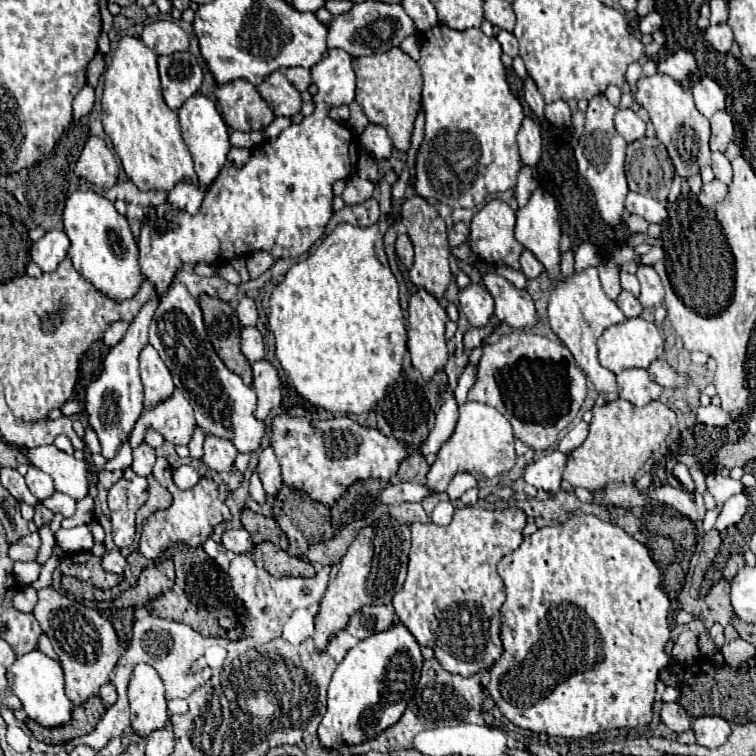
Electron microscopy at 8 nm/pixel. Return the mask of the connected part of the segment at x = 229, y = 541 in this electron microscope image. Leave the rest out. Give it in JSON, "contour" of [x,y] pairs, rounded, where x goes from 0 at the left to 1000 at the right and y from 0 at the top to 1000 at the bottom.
{"contour":[[[304,698],[304,701],[294,704],[294,722],[304,730],[312,730],[312,733],[331,733],[336,717],[323,698],[317,698],[317,701]]]}

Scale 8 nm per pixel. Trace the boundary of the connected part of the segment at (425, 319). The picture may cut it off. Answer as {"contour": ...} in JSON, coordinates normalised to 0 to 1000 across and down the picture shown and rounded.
{"contour":[[[556,381],[550,389],[542,392],[540,399],[540,463],[545,471],[545,484],[561,497],[561,503],[569,503],[593,476],[593,463],[590,463],[590,450],[587,450],[587,434],[590,434],[593,418],[587,405],[579,399],[577,392]]]}

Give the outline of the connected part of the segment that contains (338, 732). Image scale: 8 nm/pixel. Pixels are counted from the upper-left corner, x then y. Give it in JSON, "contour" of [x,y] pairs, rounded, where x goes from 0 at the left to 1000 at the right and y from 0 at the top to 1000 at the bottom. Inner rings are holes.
{"contour":[[[529,820],[513,833],[476,847],[439,892],[434,907],[434,939],[421,963],[426,987],[442,989],[450,981],[474,984],[524,958],[556,899],[558,876],[556,852]]]}

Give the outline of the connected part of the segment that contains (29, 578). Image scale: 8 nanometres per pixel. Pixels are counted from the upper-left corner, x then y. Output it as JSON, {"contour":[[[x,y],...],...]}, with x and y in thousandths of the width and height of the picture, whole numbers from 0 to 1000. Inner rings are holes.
{"contour":[[[19,743],[19,762],[29,772],[42,772],[53,762],[50,743]]]}

